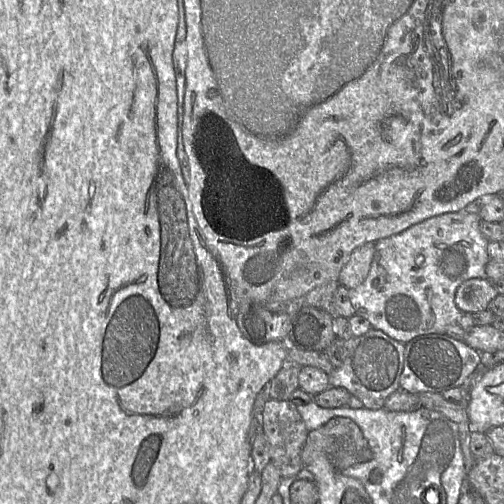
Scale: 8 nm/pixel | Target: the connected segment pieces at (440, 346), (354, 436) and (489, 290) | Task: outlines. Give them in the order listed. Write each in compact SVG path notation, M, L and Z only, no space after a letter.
M443 333L416 337L405 344L404 365L400 389L410 393L442 393L455 387L466 386L481 367L480 352Z
M334 417L321 427L309 431L301 452L302 466L324 453L333 467L341 472L360 460L364 434L350 418Z
M487 278L464 281L456 290L455 304L462 312L475 313L488 309L489 303L498 295Z

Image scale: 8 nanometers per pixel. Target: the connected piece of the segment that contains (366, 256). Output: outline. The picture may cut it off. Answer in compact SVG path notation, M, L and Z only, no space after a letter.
M368 242L353 250L342 267L338 281L340 285L353 289L367 277L375 252L375 243Z

